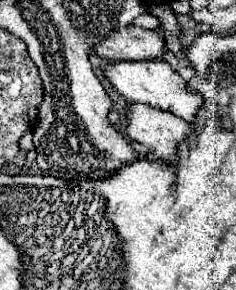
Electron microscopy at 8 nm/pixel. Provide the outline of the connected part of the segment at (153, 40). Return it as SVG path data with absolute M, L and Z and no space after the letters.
M129 26L101 38L93 46L93 52L107 62L155 60L161 58L165 52L165 38L159 32Z

